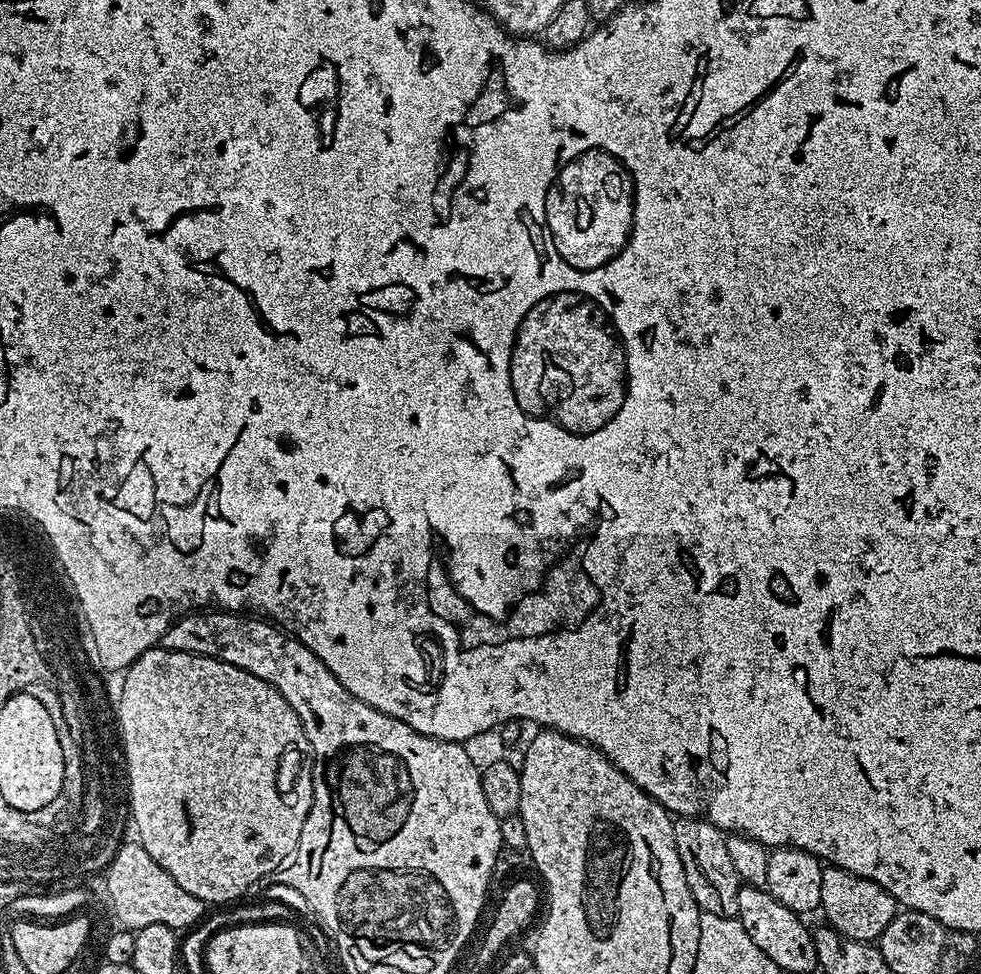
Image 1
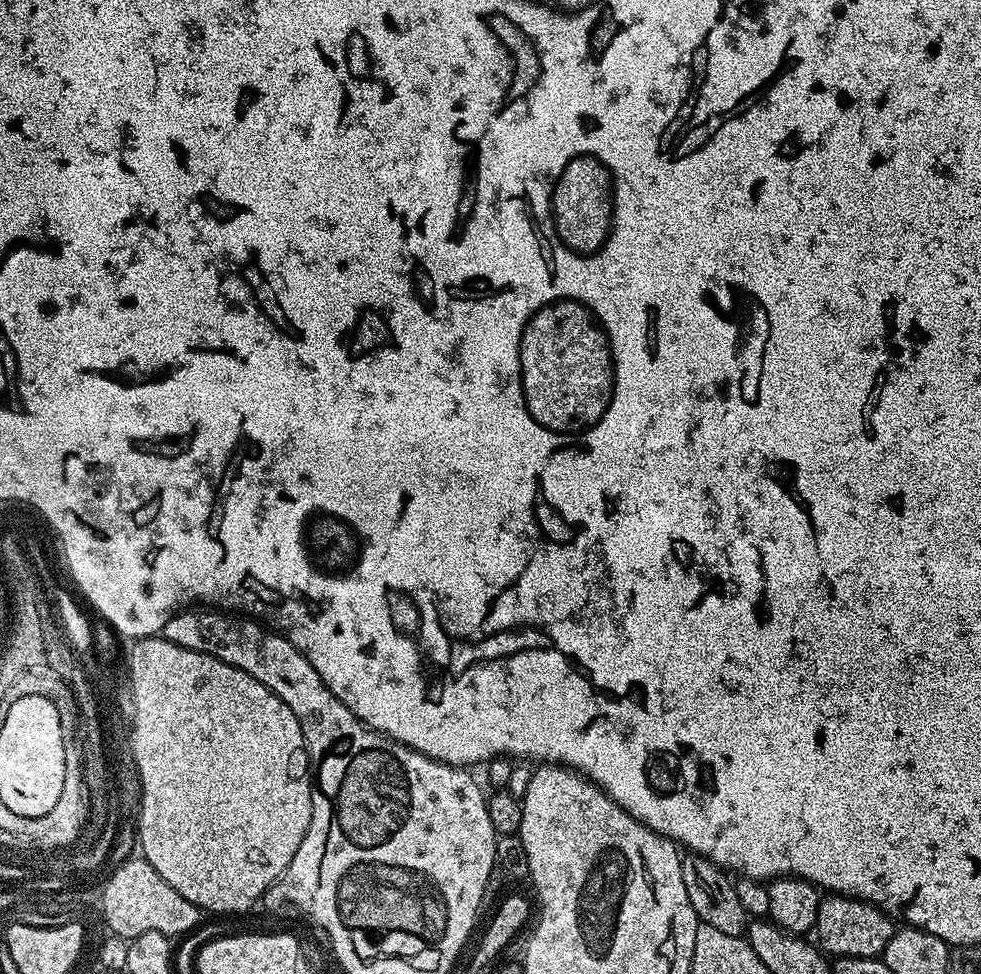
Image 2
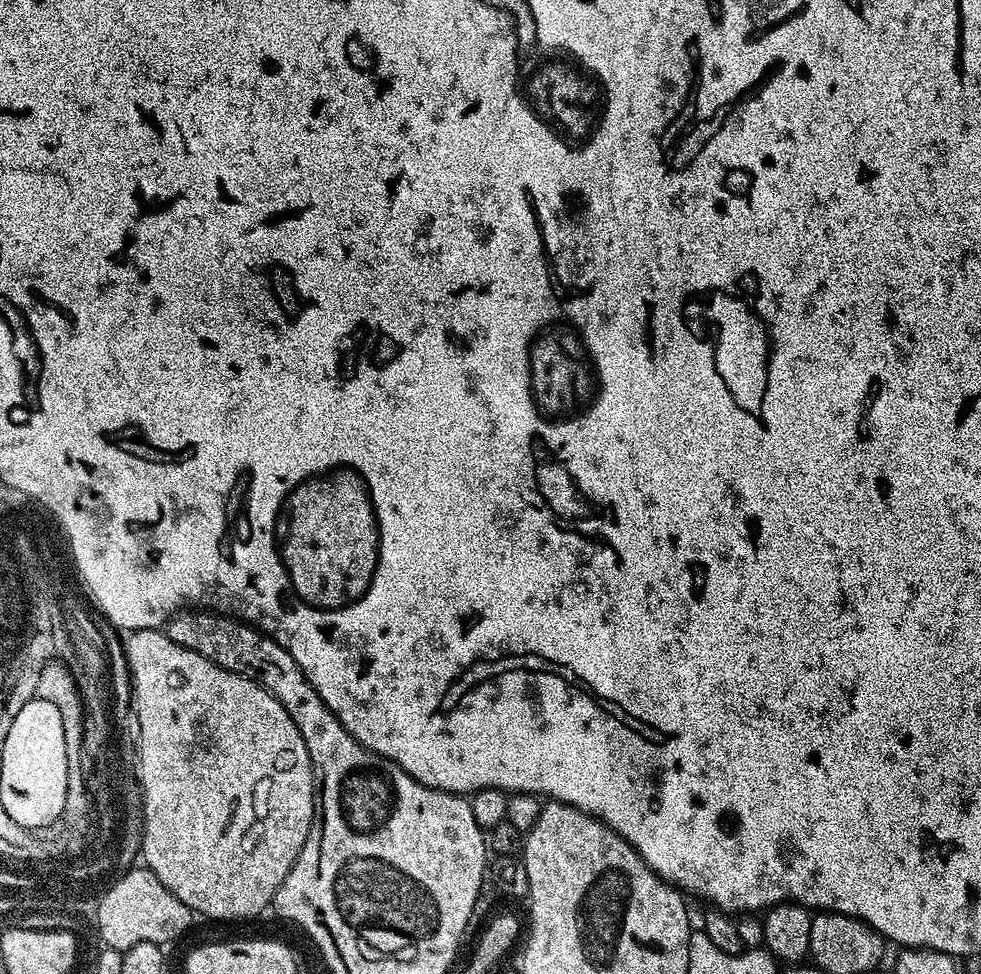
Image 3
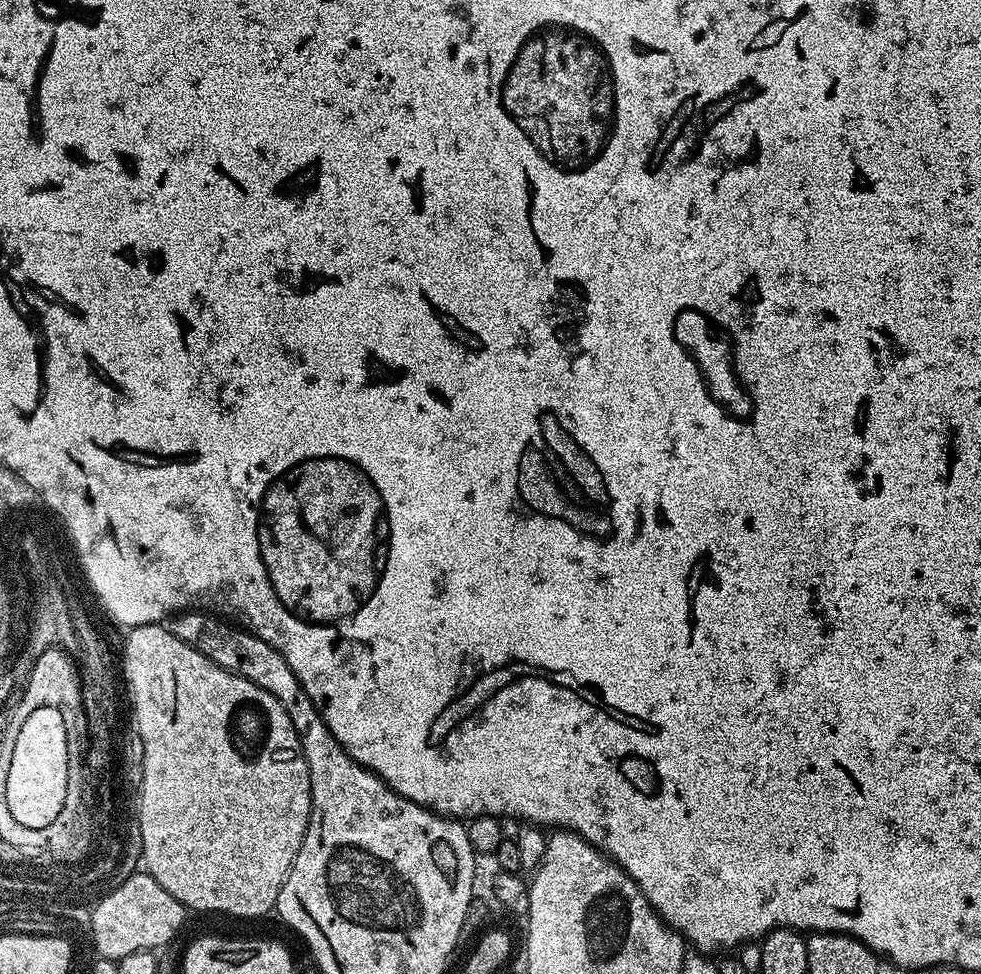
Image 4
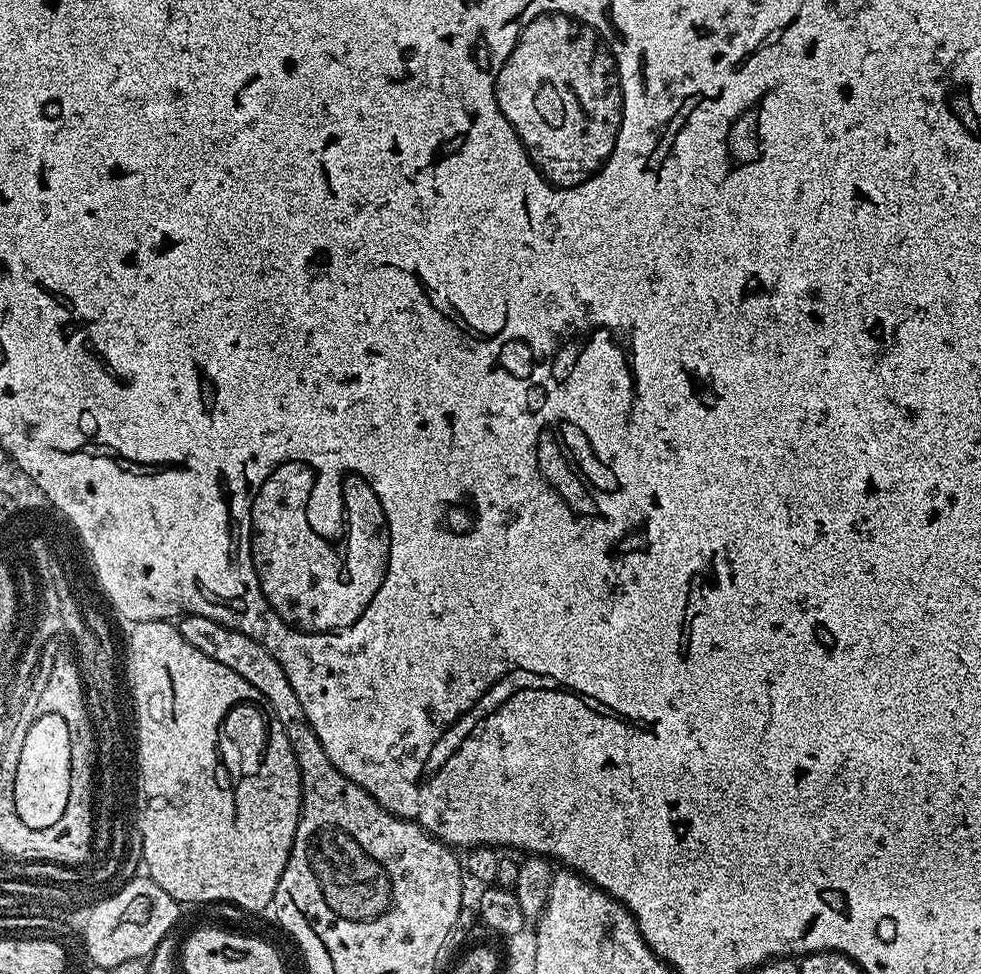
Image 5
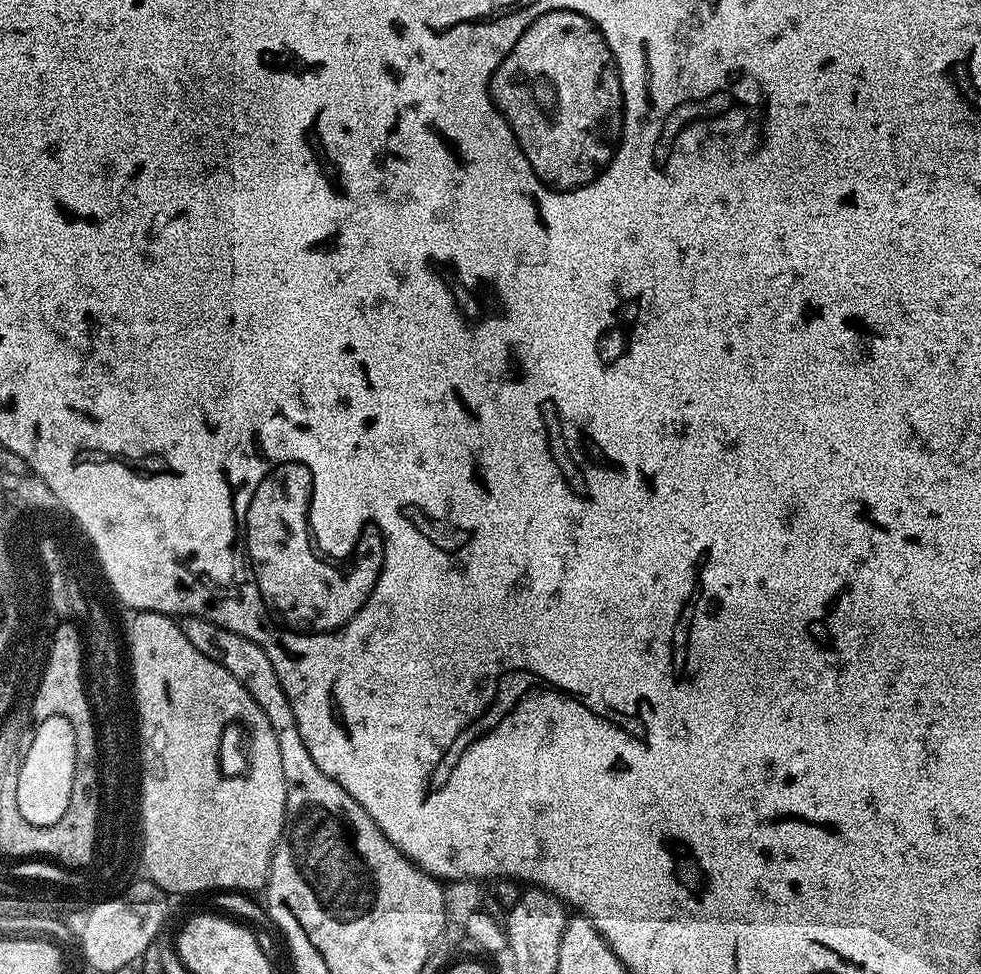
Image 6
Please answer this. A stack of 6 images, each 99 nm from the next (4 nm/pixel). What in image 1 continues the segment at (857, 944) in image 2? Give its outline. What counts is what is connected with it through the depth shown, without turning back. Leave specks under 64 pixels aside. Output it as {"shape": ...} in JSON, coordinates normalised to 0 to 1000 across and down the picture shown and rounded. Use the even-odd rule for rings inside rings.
{"shape":[[[841,890],[838,897],[838,926],[836,932],[842,944],[843,952],[867,965],[882,967],[896,966],[899,955],[907,951],[912,943],[915,929],[912,922],[895,906],[887,906],[875,897],[866,897],[860,891]]]}

